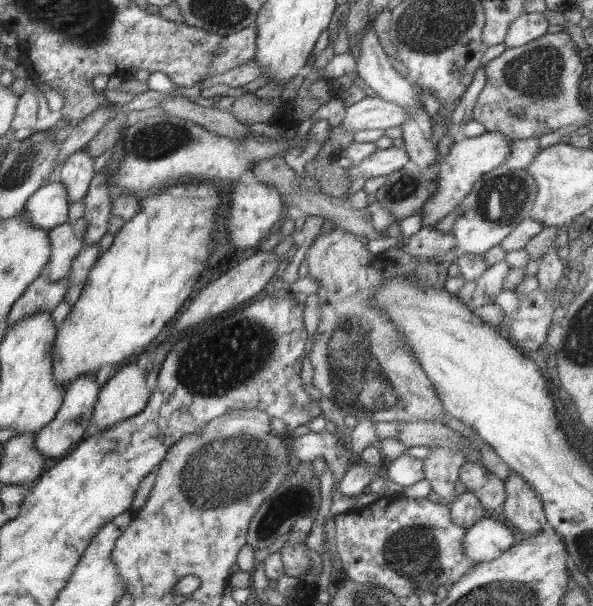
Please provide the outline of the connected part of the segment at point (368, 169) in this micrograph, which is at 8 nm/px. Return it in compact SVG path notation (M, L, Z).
M389 147L388 149L376 149L376 151L369 155L369 157L363 159L361 163L347 168L347 181L351 182L356 177L377 177L387 176L390 173L399 171L406 161L408 161L407 155L403 147L396 149L395 147Z

